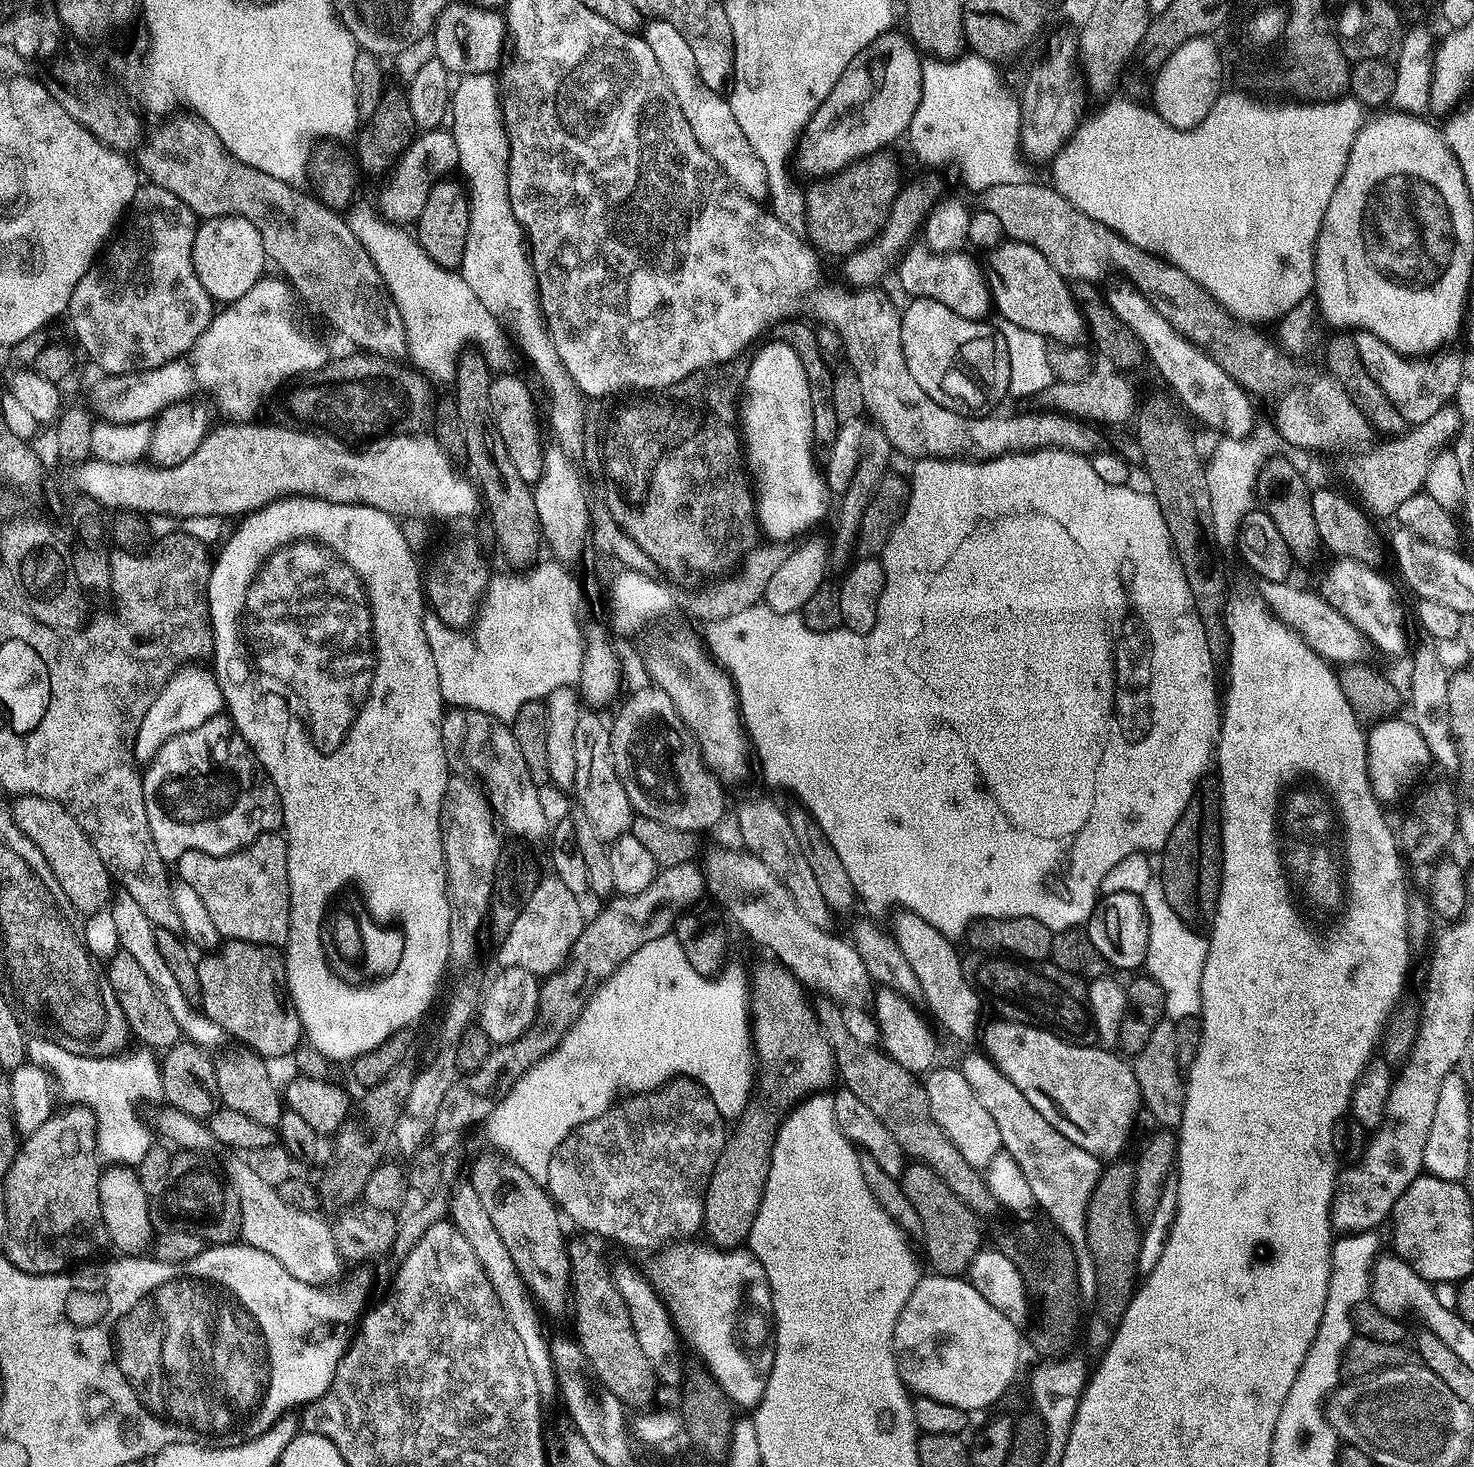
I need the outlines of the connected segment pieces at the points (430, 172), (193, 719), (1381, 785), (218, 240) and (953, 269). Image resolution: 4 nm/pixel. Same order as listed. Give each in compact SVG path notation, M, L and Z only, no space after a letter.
M421 131L392 164L386 176L388 181L380 188L380 197L374 200L381 219L399 226L415 225L417 218L422 214L422 206L426 206L426 198L430 198L430 190L434 190L436 183L445 179L451 173L448 171L451 168L455 169L459 163L458 146L451 131Z
M203 667L195 668L198 669L188 668L172 675L168 679L168 685L162 690L162 694L158 694L154 706L146 710L146 718L142 718L142 726L138 730L136 739L137 761L151 762L162 750L167 740L180 734L186 734L202 726L202 722L221 715L224 708L224 696L220 692L215 675L208 674L208 677L204 678L204 672L200 669Z
M1411 719L1384 721L1381 724L1371 725L1367 729L1369 776L1372 789L1381 805L1389 806L1404 795L1409 795L1408 788L1417 787L1416 779L1427 770L1428 764L1433 763L1430 750L1422 734L1413 726Z
M242 217L205 219L196 229L192 257L198 282L202 282L202 286L216 302L231 302L242 298L242 294L246 294L246 290L258 283L266 272L262 234L256 229L254 222Z
M923 242L913 243L898 261L900 284L909 292L909 297L934 298L934 302L950 306L950 310L962 314L962 318L984 320L990 312L988 283L984 281L981 265L964 255L963 251L936 252Z

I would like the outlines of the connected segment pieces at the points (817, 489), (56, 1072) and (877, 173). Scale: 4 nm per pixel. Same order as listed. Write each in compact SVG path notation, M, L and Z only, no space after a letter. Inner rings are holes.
M791 343L788 344L768 344L755 357L751 357L748 365L748 377L744 380L742 389L742 407L738 412L738 424L742 429L742 451L746 457L746 468L754 477L754 499L756 501L756 519L760 521L763 535L769 541L795 541L796 536L800 536L811 524L816 524L824 516L828 504L824 501L826 497L826 485L818 466L812 462L812 448L814 449L814 439L812 437L812 415L810 414L810 386L806 382L806 370L802 370L802 362L798 362L798 354Z
M36 1034L26 1044L27 1063L44 1068L58 1081L58 1092L65 1096L69 1105L82 1104L91 1108L96 1115L96 1142L98 1152L109 1165L112 1166L138 1166L142 1158L146 1158L154 1147L152 1132L148 1129L146 1121L140 1117L140 1103L151 1096L163 1097L162 1082L160 1081L160 1066L155 1051L143 1046L137 1047L137 1052L125 1050L115 1056L83 1056L82 1054L70 1054L58 1046L51 1038L44 1034Z
M888 154L868 156L844 168L843 171L807 189L808 227L806 236L821 253L843 258L868 244L882 230L896 196L902 191L896 164Z

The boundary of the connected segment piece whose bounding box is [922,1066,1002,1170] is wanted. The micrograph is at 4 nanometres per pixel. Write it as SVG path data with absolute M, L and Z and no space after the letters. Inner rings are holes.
M933 1067L922 1080L926 1098L930 1102L930 1114L934 1122L942 1126L946 1138L950 1138L958 1154L962 1154L962 1158L966 1158L970 1166L981 1170L987 1169L991 1160L1002 1151L998 1126L994 1126L994 1118L990 1118L982 1102L978 1102L974 1090L970 1090L959 1067L940 1067Z

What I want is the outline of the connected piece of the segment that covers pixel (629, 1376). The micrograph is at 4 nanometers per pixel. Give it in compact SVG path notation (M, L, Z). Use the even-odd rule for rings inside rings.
M586 1232L576 1234L566 1244L570 1269L570 1304L576 1319L574 1339L592 1368L592 1374L610 1394L616 1395L625 1405L644 1404L658 1388L652 1363L638 1350L638 1340L630 1326L630 1318L618 1290L612 1285L610 1272L600 1257L606 1247L603 1236Z

